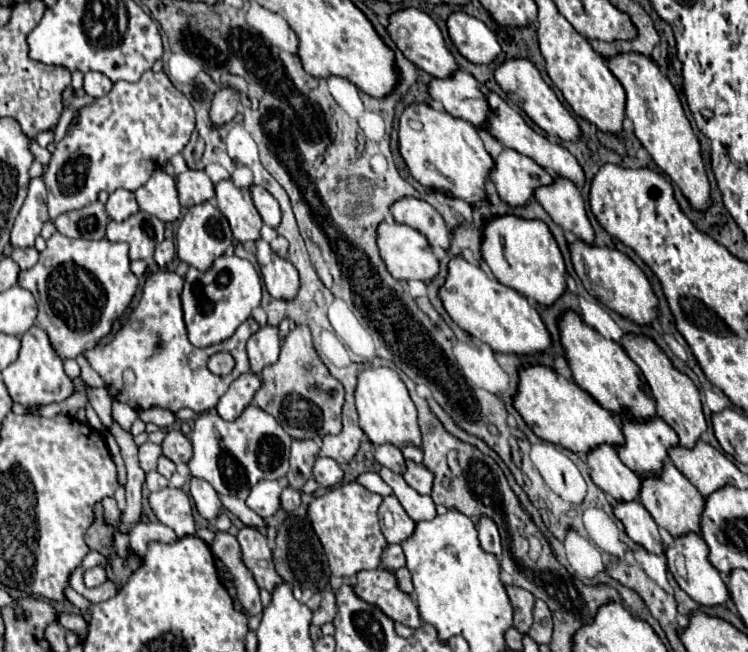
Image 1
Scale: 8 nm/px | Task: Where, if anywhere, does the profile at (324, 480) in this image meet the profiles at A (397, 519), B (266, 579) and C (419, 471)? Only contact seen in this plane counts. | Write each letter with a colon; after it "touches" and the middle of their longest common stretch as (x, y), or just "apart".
A: apart
B: apart
C: apart

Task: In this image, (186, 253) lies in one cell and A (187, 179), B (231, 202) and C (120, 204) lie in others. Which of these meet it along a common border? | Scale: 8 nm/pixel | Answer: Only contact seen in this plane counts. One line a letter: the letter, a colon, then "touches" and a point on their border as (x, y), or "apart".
A: touches (199, 204)
B: touches (227, 221)
C: apart

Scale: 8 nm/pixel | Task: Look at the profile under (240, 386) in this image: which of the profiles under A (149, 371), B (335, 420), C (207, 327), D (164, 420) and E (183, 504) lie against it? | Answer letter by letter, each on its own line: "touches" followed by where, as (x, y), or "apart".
A: touches (229, 386)
B: touches (256, 391)
C: apart
D: apart
E: apart

